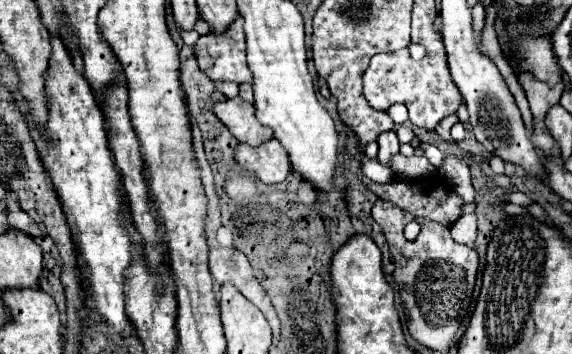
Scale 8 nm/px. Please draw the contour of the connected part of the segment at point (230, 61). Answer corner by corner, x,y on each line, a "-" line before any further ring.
236,16
234,24
222,34
208,32
194,44
194,56
200,70
214,82
250,82
252,72
246,66
246,38
242,18

